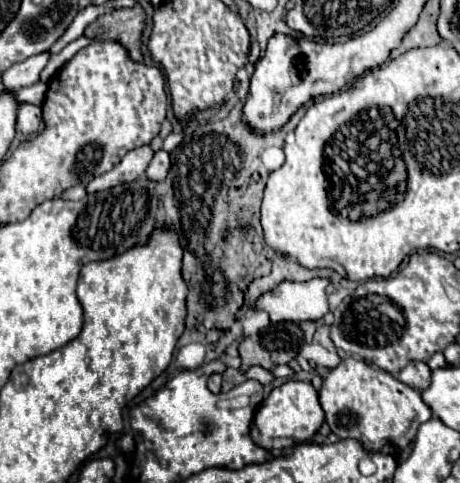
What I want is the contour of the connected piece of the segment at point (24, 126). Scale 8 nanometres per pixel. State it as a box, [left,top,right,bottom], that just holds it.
[16,103,42,135]

